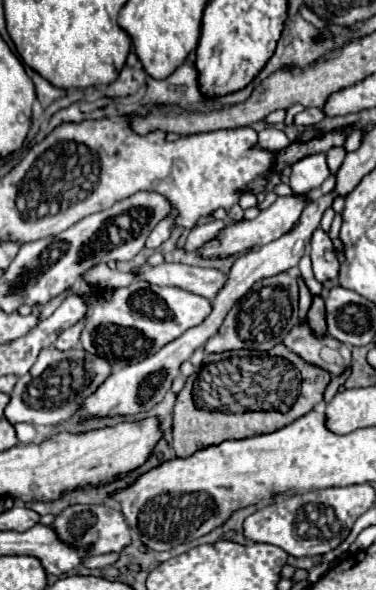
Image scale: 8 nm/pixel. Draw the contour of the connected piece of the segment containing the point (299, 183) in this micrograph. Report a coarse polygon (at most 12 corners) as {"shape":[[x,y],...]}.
{"shape":[[324,154],[292,166],[290,188],[308,194],[330,176]]}

